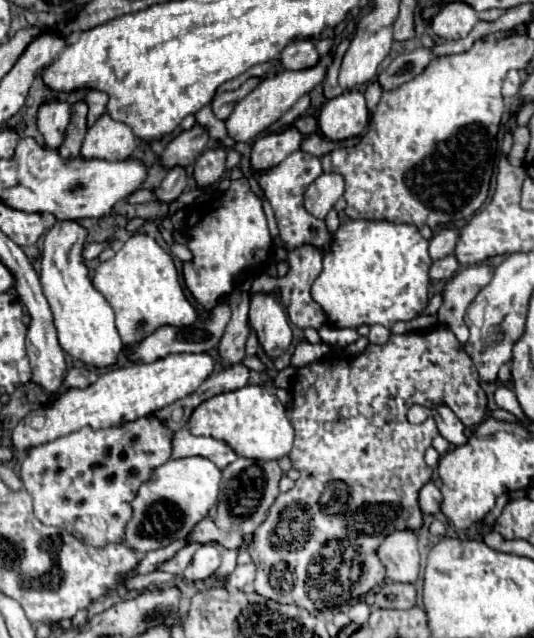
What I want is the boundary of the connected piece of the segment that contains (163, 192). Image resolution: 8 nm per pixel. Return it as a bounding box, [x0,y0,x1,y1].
[156,166,188,202]

